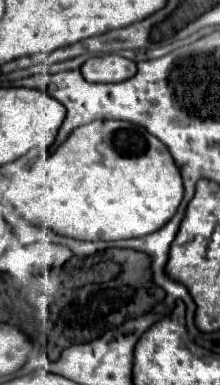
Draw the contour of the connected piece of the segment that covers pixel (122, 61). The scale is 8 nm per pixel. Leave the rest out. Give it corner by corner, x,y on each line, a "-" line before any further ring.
103,55
103,57
89,57
81,65
81,75
89,83
119,83
137,73
137,67
131,59
121,55

